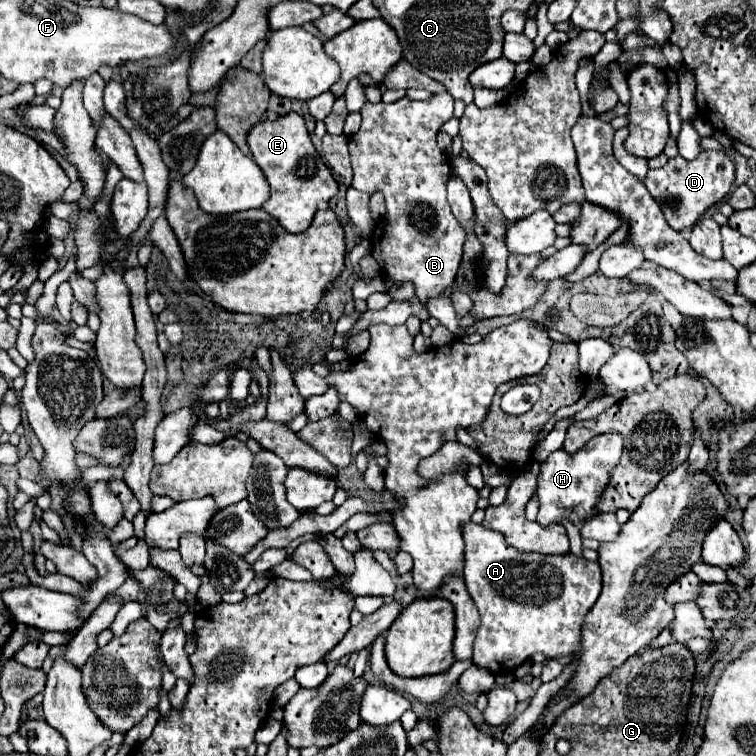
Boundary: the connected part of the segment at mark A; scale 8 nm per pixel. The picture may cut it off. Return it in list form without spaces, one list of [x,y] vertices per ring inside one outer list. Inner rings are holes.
[[[472,521],[462,531],[466,539],[464,581],[482,617],[474,641],[474,665],[498,675],[516,669],[534,653],[542,653],[548,659],[576,655],[584,617],[602,587],[598,563],[572,553],[524,555],[506,543],[502,533]]]

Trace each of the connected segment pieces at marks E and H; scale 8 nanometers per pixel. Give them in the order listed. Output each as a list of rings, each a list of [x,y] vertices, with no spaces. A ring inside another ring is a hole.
[[[288,113],[276,121],[262,121],[248,133],[248,145],[254,161],[270,183],[270,199],[262,205],[290,233],[302,233],[310,227],[314,213],[322,201],[330,201],[338,193],[338,183],[330,169],[314,149],[304,119],[298,113]]]
[[[602,433],[596,435],[586,447],[578,449],[576,455],[570,455],[566,449],[558,449],[548,455],[544,463],[540,463],[538,473],[538,497],[540,497],[540,511],[538,523],[548,527],[552,523],[562,523],[568,519],[572,523],[586,523],[598,511],[594,511],[598,499],[602,499],[602,491],[610,481],[610,471],[618,465],[622,457],[622,435],[618,433]]]

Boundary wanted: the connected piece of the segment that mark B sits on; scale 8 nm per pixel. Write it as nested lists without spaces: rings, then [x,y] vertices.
[[[450,93],[434,95],[428,101],[412,101],[408,97],[402,97],[400,101],[390,105],[366,101],[360,109],[360,131],[348,139],[354,169],[352,187],[366,193],[382,191],[386,197],[386,215],[382,217],[382,223],[378,223],[374,229],[376,239],[372,243],[372,257],[378,261],[380,269],[384,271],[384,277],[392,283],[414,283],[416,297],[422,305],[426,305],[432,297],[444,295],[444,291],[454,283],[462,259],[462,243],[466,237],[466,231],[454,219],[446,201],[446,181],[452,177],[450,157],[442,153],[436,145],[436,133],[440,125],[452,117],[452,109],[454,99]]]

